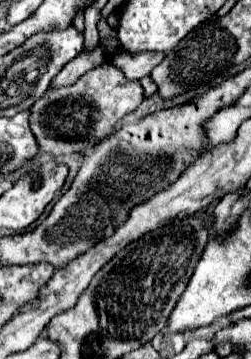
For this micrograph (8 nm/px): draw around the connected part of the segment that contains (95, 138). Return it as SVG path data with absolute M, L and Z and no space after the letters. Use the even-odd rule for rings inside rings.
M104 63L88 71L74 85L48 91L42 99L38 99L32 107L30 127L42 151L52 155L82 153L114 133L114 125L124 115L132 113L142 103L142 99L144 89L140 91L138 81L128 81L116 65Z

